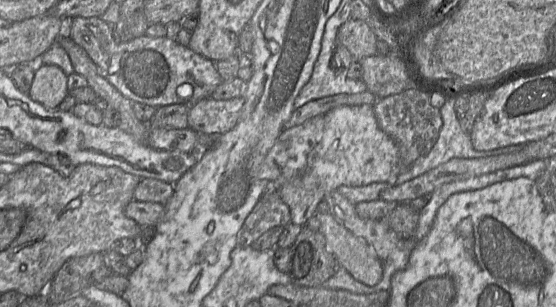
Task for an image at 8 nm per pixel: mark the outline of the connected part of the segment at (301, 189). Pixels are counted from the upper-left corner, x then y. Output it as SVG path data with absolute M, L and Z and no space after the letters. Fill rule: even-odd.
M357 105L357 106L339 106L330 111L325 115L325 128L321 141L314 147L314 149L309 153L307 157L307 164L304 169L302 169L297 175L291 178L289 181L283 183L278 187L272 187L271 189L276 189L277 193L281 199L288 205L291 213L291 222L298 224L300 226L305 226L307 221L313 217L317 211L317 206L324 199L325 195L330 191L336 190L339 186L365 186L376 182L387 182L388 180L395 180L395 178L403 171L401 168L399 149L394 140L383 132L378 126L376 116L374 114L374 107L372 105Z

